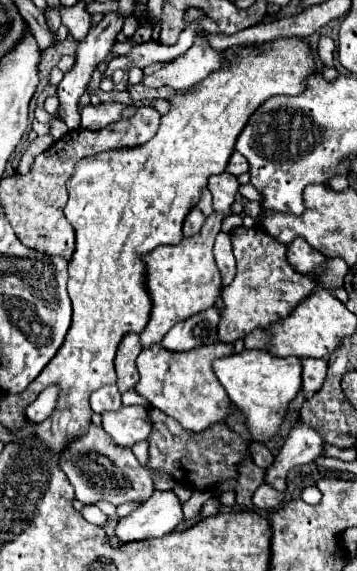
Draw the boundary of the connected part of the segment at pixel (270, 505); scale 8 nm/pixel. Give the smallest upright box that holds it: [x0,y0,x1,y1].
[253,484,283,510]

